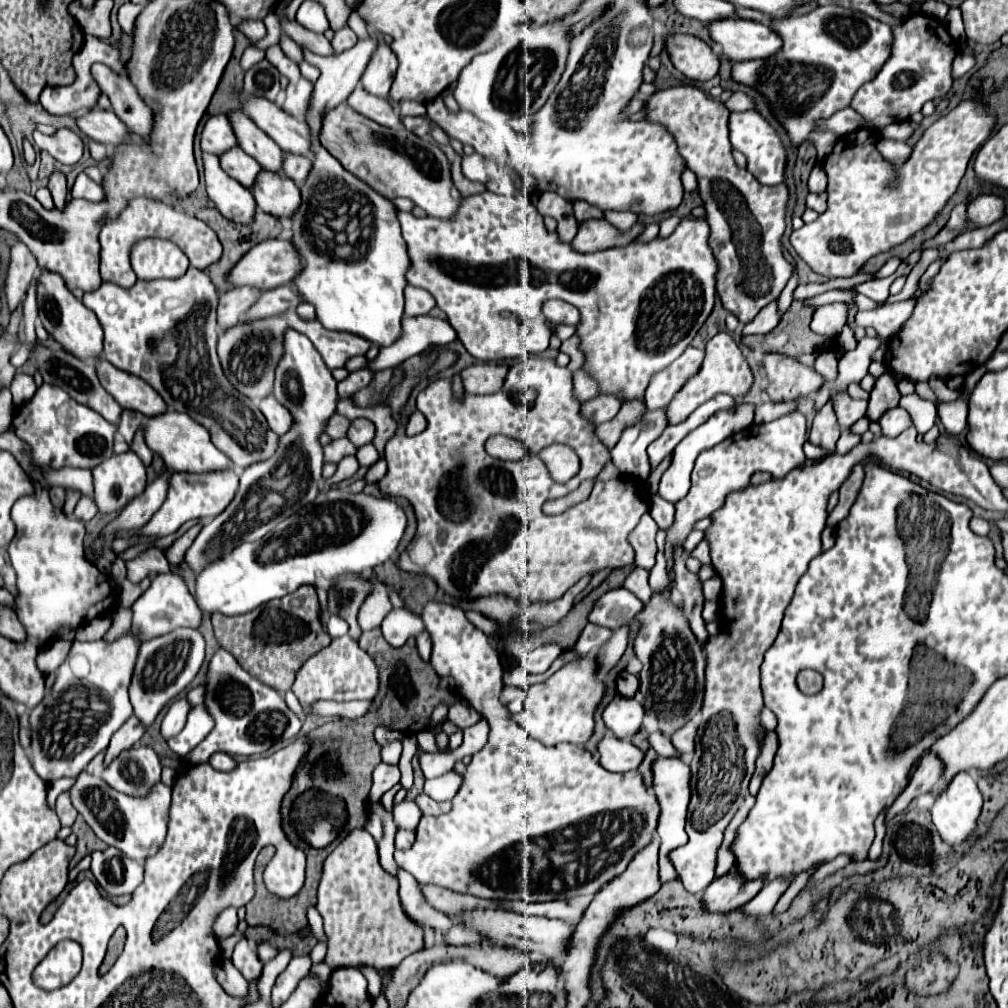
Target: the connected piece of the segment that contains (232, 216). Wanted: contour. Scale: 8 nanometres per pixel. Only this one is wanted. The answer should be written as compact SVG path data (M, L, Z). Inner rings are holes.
M204 154L204 176L210 200L228 220L238 224L254 222L256 214L254 194L222 170L218 156Z

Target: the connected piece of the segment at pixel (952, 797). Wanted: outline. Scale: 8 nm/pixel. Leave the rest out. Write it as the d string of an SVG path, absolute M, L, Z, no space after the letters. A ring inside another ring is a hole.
M960 772L952 778L950 786L934 800L932 806L932 822L940 832L940 838L948 844L948 846L960 846L964 842L968 842L978 826L978 816L982 812L982 794L974 782L974 778L968 772Z

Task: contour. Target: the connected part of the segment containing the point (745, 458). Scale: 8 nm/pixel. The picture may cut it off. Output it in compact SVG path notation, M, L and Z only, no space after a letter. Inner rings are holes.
M790 412L786 416L780 416L774 422L750 426L730 436L728 440L716 444L714 448L704 450L696 458L694 470L692 470L692 488L686 494L686 498L682 498L676 504L676 522L668 530L668 536L666 536L668 570L672 570L672 544L674 542L682 544L686 536L690 534L692 524L700 518L710 516L714 510L718 510L730 492L746 488L750 484L750 476L756 470L764 470L764 472L770 472L774 478L782 478L790 470L804 466L804 462L808 460L802 450L806 442L806 434L808 434L806 418L800 412Z

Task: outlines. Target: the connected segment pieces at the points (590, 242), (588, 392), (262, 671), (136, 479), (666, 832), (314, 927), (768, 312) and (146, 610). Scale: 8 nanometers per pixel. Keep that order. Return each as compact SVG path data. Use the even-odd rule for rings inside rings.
M590 220L578 228L578 234L570 242L580 254L592 254L612 246L626 246L644 230L642 224L636 224L628 234L620 234L608 220Z
M582 368L576 370L574 374L574 388L576 388L576 396L582 398L582 402L600 396L600 384Z
M300 586L294 594L270 600L246 614L224 616L214 612L212 626L220 646L228 650L246 672L282 694L292 688L298 668L332 642L320 622L320 602L314 586Z
M136 452L114 454L92 470L94 502L100 512L124 508L146 486L146 466Z
M658 758L652 766L652 772L654 772L654 790L658 794L658 802L662 810L658 822L658 836L662 840L660 856L668 858L670 850L688 842L684 826L686 826L686 810L690 804L690 766L684 764L680 758Z
M314 906L308 910L308 928L310 928L312 936L316 938L316 942L326 942L326 934L322 930L322 918Z
M776 302L768 304L752 322L744 324L742 328L742 336L750 336L750 334L766 334L770 332L776 324L778 324L780 316L778 316L778 310L776 310Z
M158 574L150 588L132 604L132 626L130 626L130 636L136 638L138 644L148 642L156 636L164 636L174 628L198 628L202 624L202 610L198 610L198 604L190 596L184 580L174 574Z

